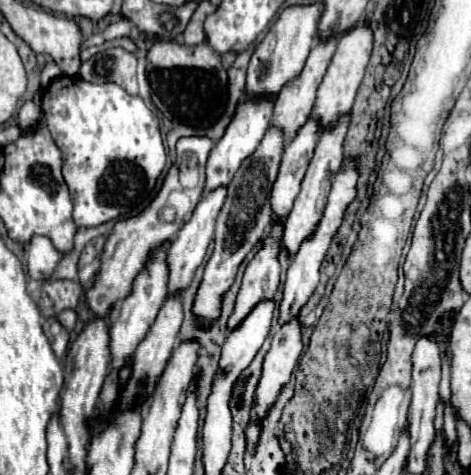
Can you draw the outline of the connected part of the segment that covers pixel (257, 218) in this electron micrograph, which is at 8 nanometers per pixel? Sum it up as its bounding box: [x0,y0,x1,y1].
[192,128,284,326]

